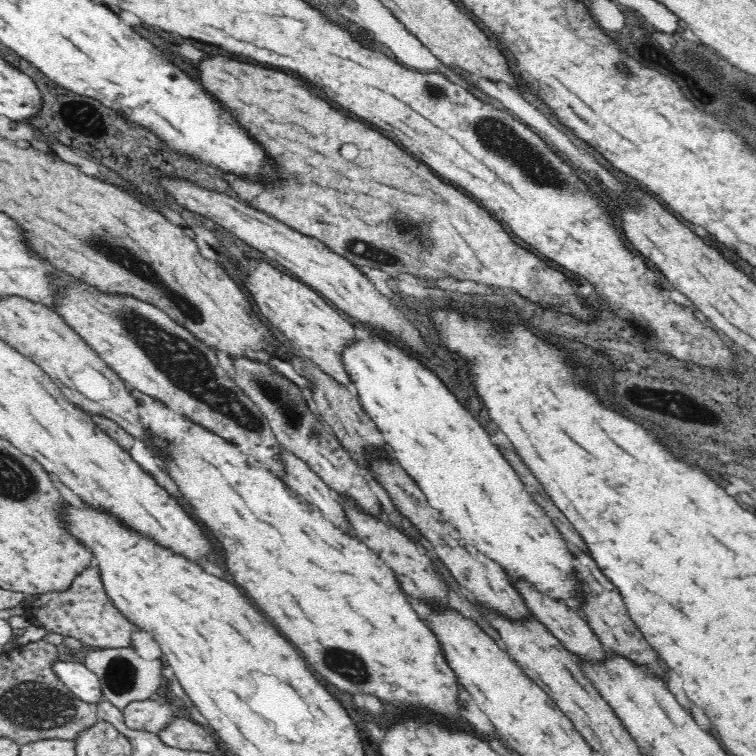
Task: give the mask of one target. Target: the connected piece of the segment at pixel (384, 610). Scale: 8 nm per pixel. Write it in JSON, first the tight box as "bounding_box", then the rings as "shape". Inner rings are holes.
{"bounding_box":[130,388,460,720],"shape":[[[132,388],[130,394],[138,400],[140,418],[137,424],[146,426],[148,432],[162,442],[160,456],[168,476],[178,486],[184,502],[192,508],[200,524],[218,540],[232,578],[280,632],[300,648],[320,676],[344,692],[372,694],[400,710],[404,710],[404,706],[420,706],[420,710],[436,710],[436,714],[444,714],[448,720],[460,720],[456,678],[452,678],[452,670],[448,670],[444,654],[440,654],[436,636],[416,616],[406,600],[409,597],[402,596],[394,571],[378,558],[378,554],[354,534],[327,519],[318,506],[301,498],[258,459],[242,453],[236,443],[152,396]]]}

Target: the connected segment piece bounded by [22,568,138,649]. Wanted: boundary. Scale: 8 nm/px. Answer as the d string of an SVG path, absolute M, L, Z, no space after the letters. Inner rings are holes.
M86 568L72 580L72 586L68 586L66 590L24 595L22 608L25 616L33 623L43 626L48 633L72 636L84 645L97 646L99 649L130 647L130 636L138 630L118 612L110 597L106 596L98 568Z

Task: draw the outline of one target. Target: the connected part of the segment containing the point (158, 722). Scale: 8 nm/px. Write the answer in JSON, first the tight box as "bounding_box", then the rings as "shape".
{"bounding_box":[122,698,172,734],"shape":[[[155,698],[128,703],[122,710],[124,722],[130,730],[157,734],[172,719],[172,708],[156,702]]]}

